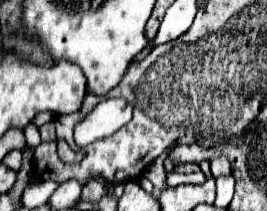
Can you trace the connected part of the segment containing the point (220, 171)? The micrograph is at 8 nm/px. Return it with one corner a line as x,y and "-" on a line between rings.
226,157
212,159
210,167
212,167
212,175
214,177
228,177
228,175
232,175
232,169
230,169
230,163
226,161

